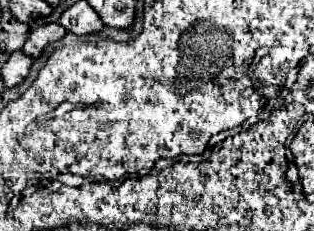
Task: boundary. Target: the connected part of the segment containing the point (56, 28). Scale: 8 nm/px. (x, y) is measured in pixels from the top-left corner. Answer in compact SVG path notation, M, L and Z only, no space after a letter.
M57 23L41 25L41 27L37 27L37 29L31 31L31 35L29 35L29 39L27 39L25 47L23 47L23 53L29 55L29 57L33 57L33 59L37 59L37 57L43 55L45 47L47 47L49 43L63 39L65 33L67 33L67 31L65 31L61 25L57 25Z

